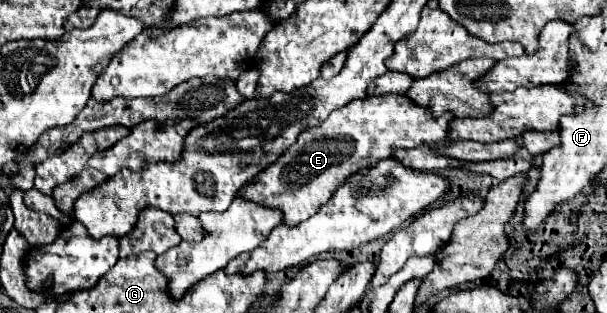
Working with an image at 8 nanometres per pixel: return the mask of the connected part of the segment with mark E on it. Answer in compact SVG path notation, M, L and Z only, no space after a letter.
M369 95L365 99L351 101L345 107L333 111L319 127L311 127L303 131L303 135L299 135L297 141L275 163L271 163L269 167L265 167L265 171L257 175L257 183L245 185L239 191L239 195L257 203L265 203L267 207L279 207L283 211L283 223L297 225L307 217L311 217L319 209L319 205L323 205L331 197L331 191L339 183L343 183L347 175L355 173L359 167L375 165L379 159L391 157L393 149L399 147L413 149L413 147L421 147L423 143L449 141L451 119L455 119L451 111L443 113L441 117L435 117L429 107L421 107L413 103L407 95Z

